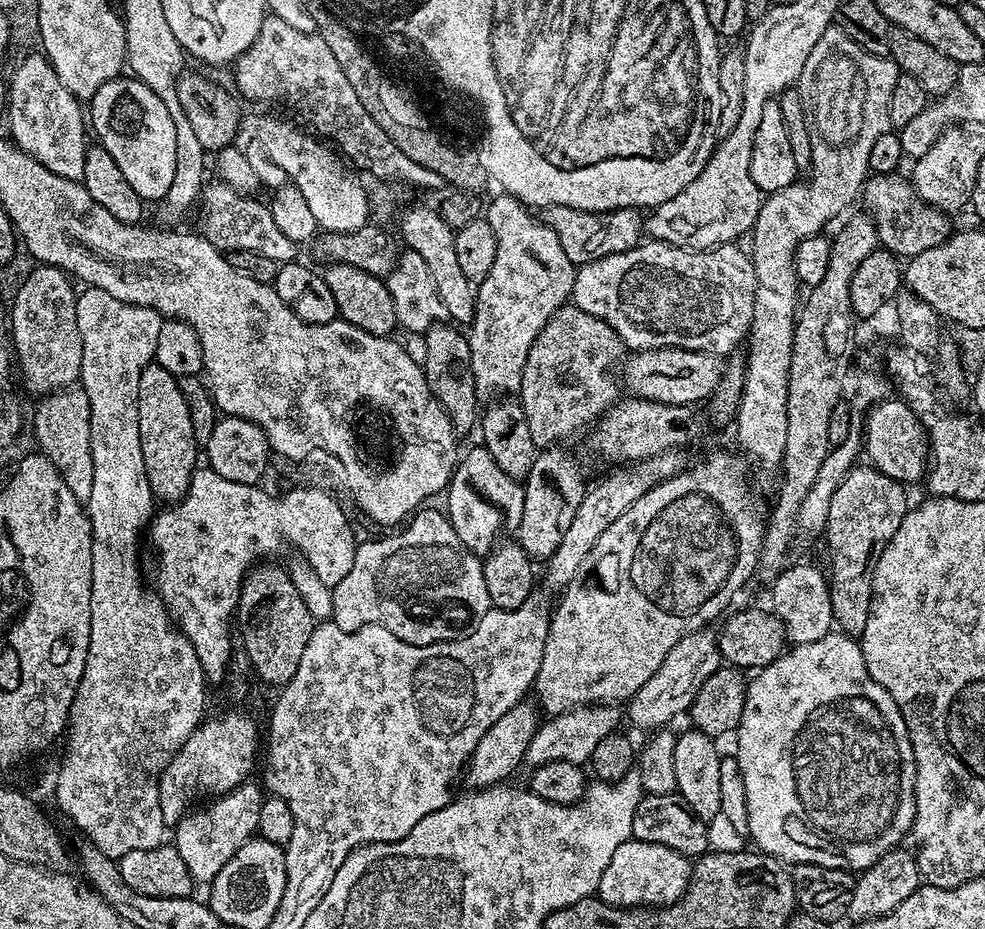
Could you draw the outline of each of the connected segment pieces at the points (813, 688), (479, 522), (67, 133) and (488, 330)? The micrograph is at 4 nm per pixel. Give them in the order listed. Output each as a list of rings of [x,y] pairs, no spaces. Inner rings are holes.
[[[839,630],[827,632],[818,642],[806,642],[789,647],[772,664],[759,669],[747,681],[745,690],[745,709],[742,710],[739,728],[734,732],[736,751],[734,757],[741,768],[742,779],[746,788],[746,806],[750,840],[761,852],[775,856],[789,865],[817,864],[820,867],[845,869],[852,874],[860,874],[874,866],[887,852],[895,849],[904,835],[912,832],[912,823],[916,821],[916,799],[914,798],[914,782],[916,781],[916,763],[914,750],[910,742],[910,734],[906,730],[906,722],[890,694],[874,678],[870,678],[870,670],[866,670],[866,662],[862,658],[859,643],[853,637],[844,635]]]
[[[483,446],[472,448],[465,456],[463,453],[459,457],[446,489],[447,496],[446,515],[454,526],[454,534],[458,534],[458,538],[462,538],[462,542],[474,553],[491,552],[501,539],[503,528],[515,530],[522,522],[523,487],[498,467],[498,462],[494,462]]]
[[[31,54],[23,57],[19,63],[21,64],[17,66],[16,73],[12,76],[12,84],[7,85],[6,115],[8,124],[12,127],[11,139],[17,148],[42,162],[42,166],[51,168],[53,172],[79,173],[82,148],[76,145],[80,140],[80,128],[76,124],[84,124],[86,120],[86,112],[81,101],[77,100],[74,94],[70,94],[70,90],[66,90],[62,78],[58,78],[47,56]],[[67,124],[72,125],[67,128]]]
[[[499,195],[486,204],[486,219],[494,232],[494,238],[497,239],[497,253],[490,272],[476,288],[474,318],[466,332],[470,346],[470,366],[474,370],[476,395],[484,402],[503,397],[505,394],[519,393],[522,370],[530,354],[530,346],[534,346],[542,326],[546,326],[549,318],[563,304],[569,303],[577,269],[577,265],[572,264],[570,258],[566,258],[566,250],[562,250],[562,242],[558,242],[558,234],[554,234],[554,230],[550,230],[550,226],[546,226],[543,219],[534,214],[529,205],[523,204],[514,196]]]

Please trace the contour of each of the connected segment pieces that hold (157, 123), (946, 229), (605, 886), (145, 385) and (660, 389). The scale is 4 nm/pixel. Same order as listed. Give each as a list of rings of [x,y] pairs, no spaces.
[[[134,76],[116,77],[103,83],[92,96],[88,120],[99,138],[97,141],[114,158],[134,192],[144,202],[163,201],[174,182],[177,130],[158,95]]]
[[[899,171],[869,175],[862,189],[862,208],[871,217],[879,243],[889,252],[895,252],[897,257],[911,258],[942,243],[954,232],[954,226],[948,221],[951,220],[949,213],[927,204],[916,193],[911,179],[900,175]]]
[[[636,839],[622,842],[614,850],[614,858],[606,870],[602,870],[598,899],[616,908],[659,908],[672,904],[688,888],[692,878],[693,861],[670,849],[669,846]]]
[[[155,362],[147,364],[142,370],[142,378],[138,382],[138,430],[142,438],[142,462],[146,462],[146,478],[152,487],[152,495],[157,501],[175,502],[181,500],[196,473],[198,461],[196,451],[198,445],[194,438],[194,426],[190,426],[190,410],[186,410],[186,398],[182,398],[180,381],[170,370],[162,370]]]
[[[651,348],[645,352],[633,351],[622,364],[622,384],[633,397],[653,400],[663,404],[687,404],[696,406],[699,400],[707,401],[715,392],[721,378],[721,357],[711,352],[691,352],[685,348]]]

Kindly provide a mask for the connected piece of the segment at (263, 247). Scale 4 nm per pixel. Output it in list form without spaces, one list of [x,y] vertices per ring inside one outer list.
[[[224,181],[214,182],[204,186],[200,199],[200,207],[202,206],[204,214],[200,232],[212,246],[225,254],[252,252],[274,261],[274,264],[291,263],[297,259],[298,244],[276,226],[267,205],[260,206],[259,202],[254,200],[255,197],[236,192]]]

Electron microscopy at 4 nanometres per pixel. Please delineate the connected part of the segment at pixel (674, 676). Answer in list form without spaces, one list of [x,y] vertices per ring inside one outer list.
[[[703,628],[691,632],[666,654],[665,661],[654,672],[653,677],[627,703],[627,719],[629,716],[631,722],[640,728],[656,730],[670,723],[668,721],[672,718],[689,711],[700,686],[722,666],[719,637],[712,630]]]

